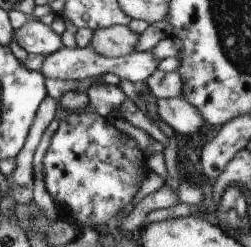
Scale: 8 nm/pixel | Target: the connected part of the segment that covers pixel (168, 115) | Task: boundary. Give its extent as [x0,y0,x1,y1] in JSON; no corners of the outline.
[157,97,206,135]

